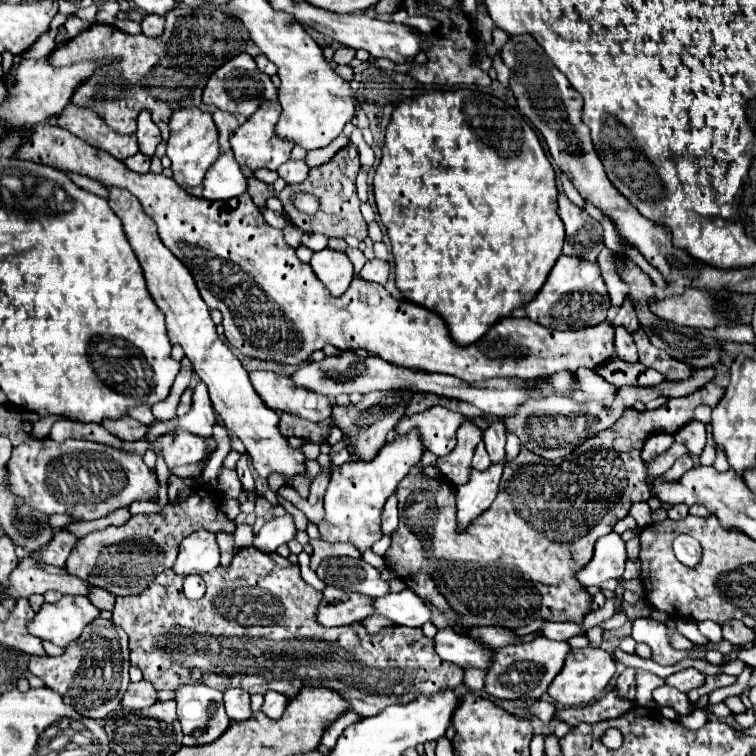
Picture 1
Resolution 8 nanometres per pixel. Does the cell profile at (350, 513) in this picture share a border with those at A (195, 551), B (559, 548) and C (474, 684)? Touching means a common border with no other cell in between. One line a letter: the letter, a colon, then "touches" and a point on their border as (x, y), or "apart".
A: apart
B: touches (405, 477)
C: apart

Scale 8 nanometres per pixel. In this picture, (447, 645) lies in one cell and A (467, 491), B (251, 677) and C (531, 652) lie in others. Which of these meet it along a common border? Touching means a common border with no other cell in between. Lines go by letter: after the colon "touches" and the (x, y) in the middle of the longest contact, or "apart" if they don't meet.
A: apart
B: touches (443, 659)
C: touches (490, 660)

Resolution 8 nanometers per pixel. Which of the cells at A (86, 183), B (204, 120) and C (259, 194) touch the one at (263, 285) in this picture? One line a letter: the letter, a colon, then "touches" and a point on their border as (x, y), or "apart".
A: touches (86, 176)
B: touches (177, 183)
C: touches (253, 201)

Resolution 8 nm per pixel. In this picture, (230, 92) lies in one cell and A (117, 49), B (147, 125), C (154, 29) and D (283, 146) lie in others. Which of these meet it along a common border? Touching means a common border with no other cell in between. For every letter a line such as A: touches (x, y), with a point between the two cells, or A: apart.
A: touches (213, 73)
B: apart
C: apart
D: touches (259, 106)

